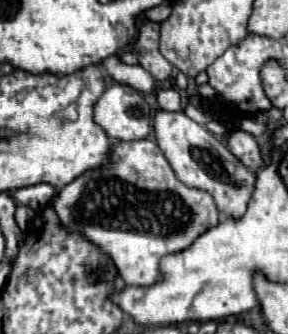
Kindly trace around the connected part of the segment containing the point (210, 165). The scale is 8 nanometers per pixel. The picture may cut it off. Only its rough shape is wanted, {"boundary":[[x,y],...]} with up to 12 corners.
{"boundary":[[157,111],[157,145],[187,187],[241,219],[247,169],[203,125]]}

